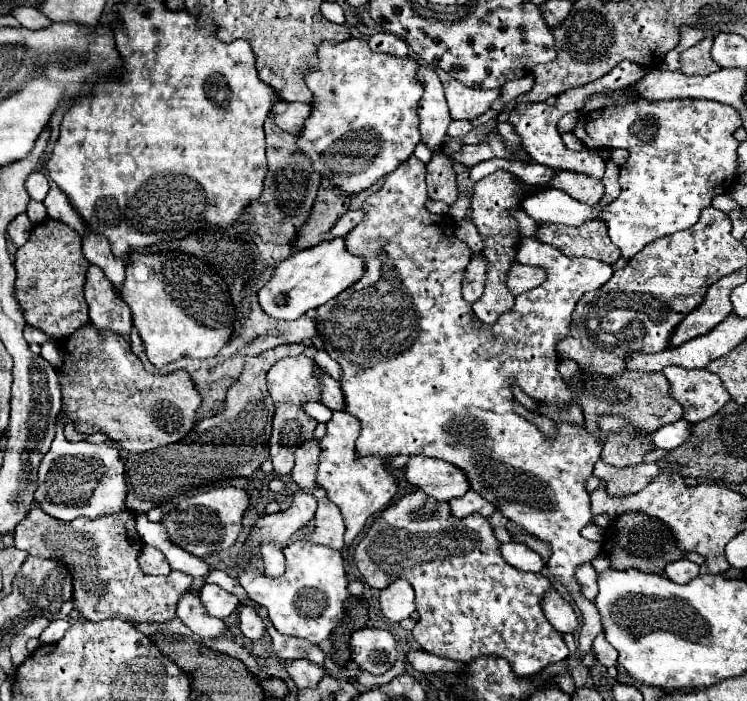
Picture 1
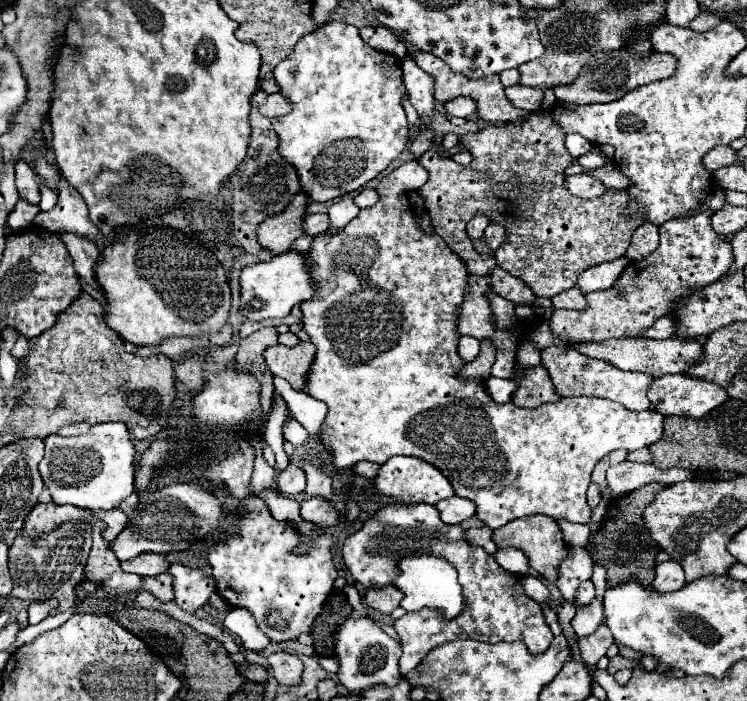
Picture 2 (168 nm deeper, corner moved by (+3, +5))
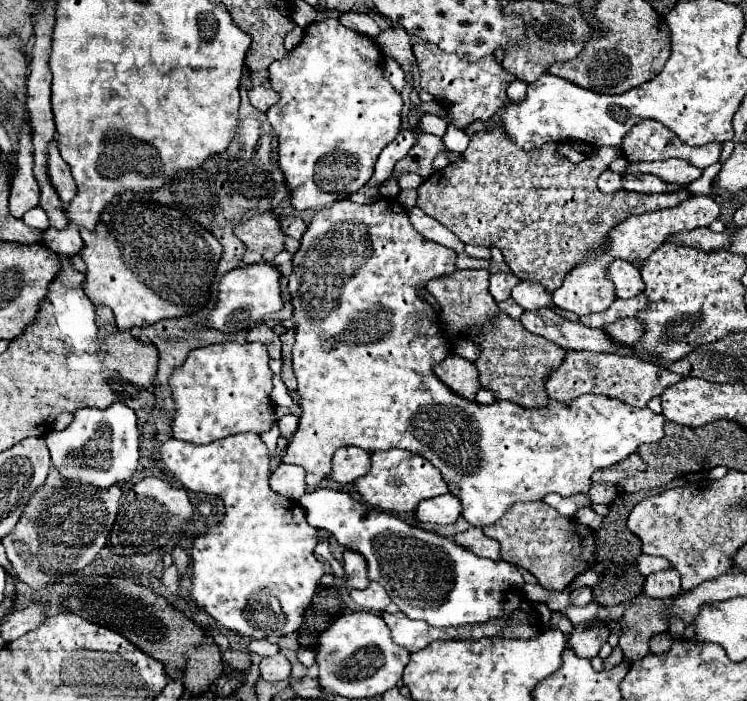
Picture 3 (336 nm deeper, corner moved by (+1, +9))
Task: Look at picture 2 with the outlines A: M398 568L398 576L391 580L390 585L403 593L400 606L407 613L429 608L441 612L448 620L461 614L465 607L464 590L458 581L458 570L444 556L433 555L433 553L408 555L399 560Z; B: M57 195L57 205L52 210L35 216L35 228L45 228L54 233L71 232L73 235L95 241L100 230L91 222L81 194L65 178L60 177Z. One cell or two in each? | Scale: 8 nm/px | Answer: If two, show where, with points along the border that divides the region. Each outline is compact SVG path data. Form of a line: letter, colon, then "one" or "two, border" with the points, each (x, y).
A: one
B: one

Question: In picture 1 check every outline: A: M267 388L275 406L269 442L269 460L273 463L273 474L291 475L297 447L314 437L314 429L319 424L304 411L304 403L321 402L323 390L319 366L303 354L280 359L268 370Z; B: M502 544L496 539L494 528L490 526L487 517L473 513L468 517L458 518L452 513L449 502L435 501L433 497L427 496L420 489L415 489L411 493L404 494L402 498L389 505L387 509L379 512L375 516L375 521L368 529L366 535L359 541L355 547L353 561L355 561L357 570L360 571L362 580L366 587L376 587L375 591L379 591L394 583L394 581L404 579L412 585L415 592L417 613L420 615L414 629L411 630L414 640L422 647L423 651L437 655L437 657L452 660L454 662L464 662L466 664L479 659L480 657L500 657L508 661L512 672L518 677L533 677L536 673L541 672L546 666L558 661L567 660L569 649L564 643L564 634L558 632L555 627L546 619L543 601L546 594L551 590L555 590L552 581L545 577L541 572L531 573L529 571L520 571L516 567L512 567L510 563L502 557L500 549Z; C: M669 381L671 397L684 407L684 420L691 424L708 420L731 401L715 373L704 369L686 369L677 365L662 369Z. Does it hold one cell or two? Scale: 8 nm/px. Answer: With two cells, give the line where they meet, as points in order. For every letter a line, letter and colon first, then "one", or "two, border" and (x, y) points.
A: one
B: one
C: one

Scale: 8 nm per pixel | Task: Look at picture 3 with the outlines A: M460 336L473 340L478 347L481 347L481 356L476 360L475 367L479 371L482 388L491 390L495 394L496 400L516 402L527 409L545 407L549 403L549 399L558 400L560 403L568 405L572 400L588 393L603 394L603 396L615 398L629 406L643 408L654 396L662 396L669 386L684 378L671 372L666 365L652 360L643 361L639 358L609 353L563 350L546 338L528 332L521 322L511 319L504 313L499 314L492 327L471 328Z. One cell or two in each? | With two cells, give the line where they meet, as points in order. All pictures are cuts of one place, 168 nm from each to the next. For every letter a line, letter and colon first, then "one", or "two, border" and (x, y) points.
A: two, border (566, 351), (562, 361), (547, 377), (544, 384), (549, 398)

